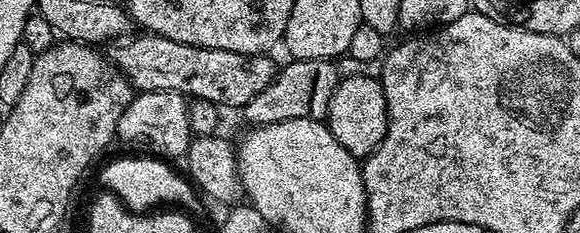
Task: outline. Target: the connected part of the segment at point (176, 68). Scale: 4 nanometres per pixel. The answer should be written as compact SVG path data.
M147 31L139 35L141 37L132 35L113 44L113 49L107 50L106 56L132 85L133 90L142 93L174 91L184 94L185 98L206 99L221 107L243 107L250 103L250 99L254 99L254 95L270 87L278 72L278 65L271 61L271 56L263 53L190 47L186 43L174 43L174 39L157 37Z

